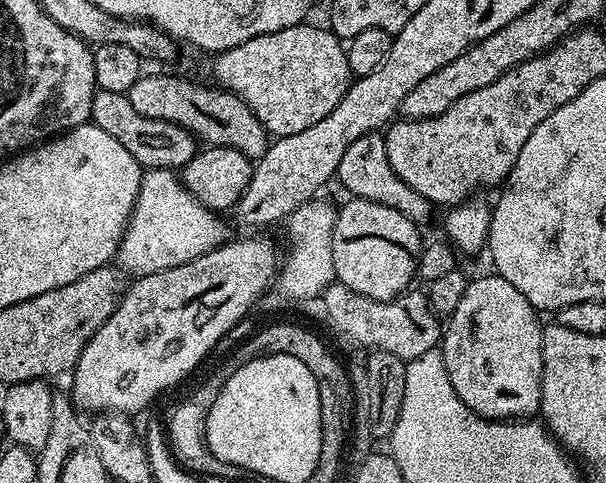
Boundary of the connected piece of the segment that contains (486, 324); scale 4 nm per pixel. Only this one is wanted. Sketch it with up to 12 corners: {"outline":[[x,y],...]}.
{"outline":[[503,276],[445,321],[452,390],[488,420],[542,406],[539,313]]}

